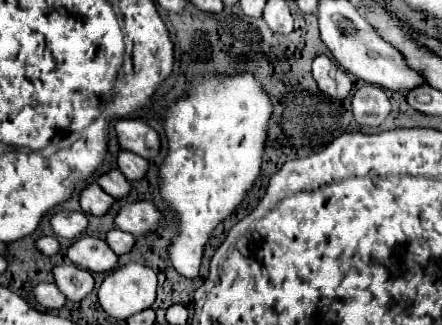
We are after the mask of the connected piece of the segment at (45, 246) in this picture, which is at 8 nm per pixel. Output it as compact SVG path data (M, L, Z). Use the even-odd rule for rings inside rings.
M40 237L40 239L36 239L36 249L40 251L40 253L44 253L44 255L48 255L48 257L52 257L52 255L56 255L58 253L58 241L56 241L56 237Z

